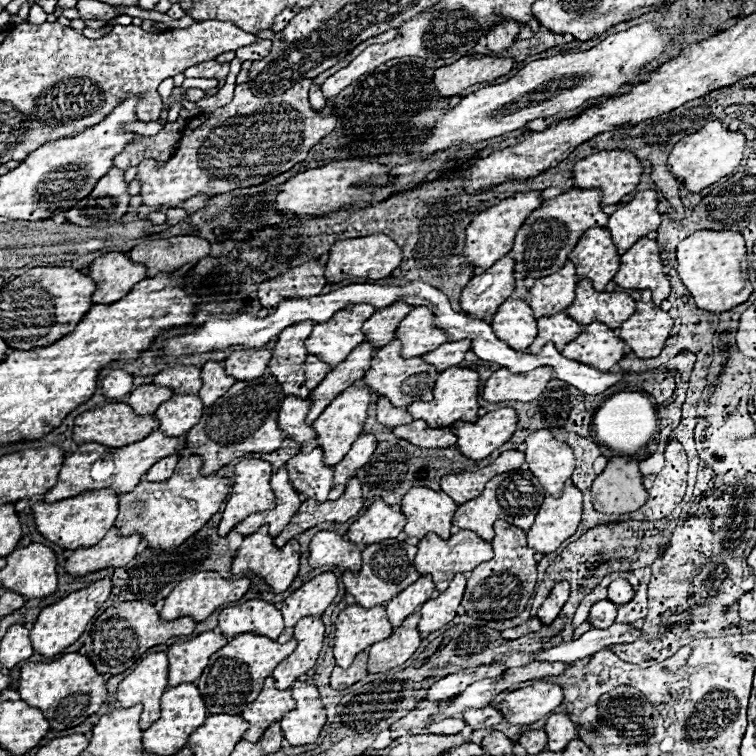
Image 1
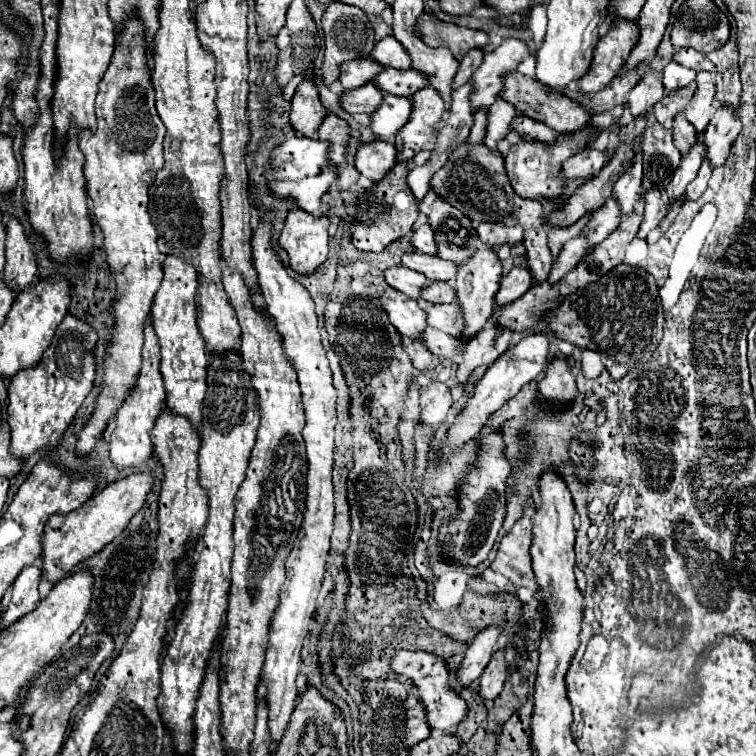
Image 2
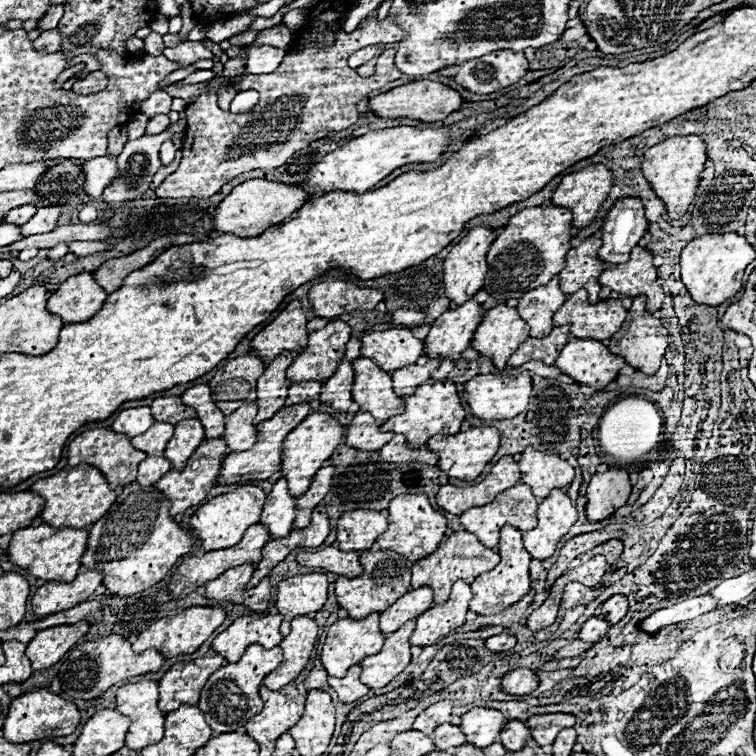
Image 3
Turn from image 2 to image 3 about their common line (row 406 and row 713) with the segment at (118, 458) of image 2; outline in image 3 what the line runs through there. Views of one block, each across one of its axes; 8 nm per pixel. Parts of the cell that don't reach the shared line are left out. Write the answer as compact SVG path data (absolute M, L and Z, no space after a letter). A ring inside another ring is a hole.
M142 680L122 686L116 692L116 710L132 720L126 734L126 746L130 750L162 740L165 716L158 708L158 682Z

